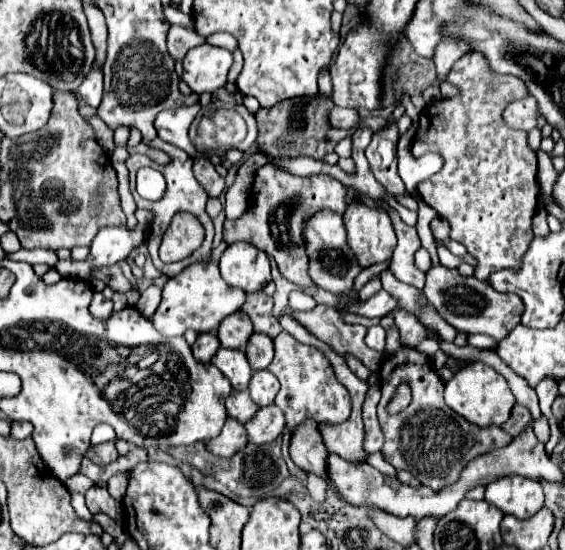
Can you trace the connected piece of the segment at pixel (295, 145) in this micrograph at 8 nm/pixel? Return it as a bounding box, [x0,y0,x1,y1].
[255,94,347,160]

